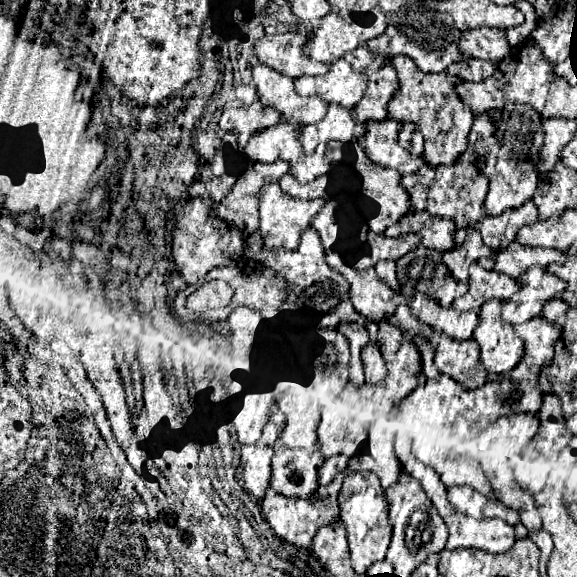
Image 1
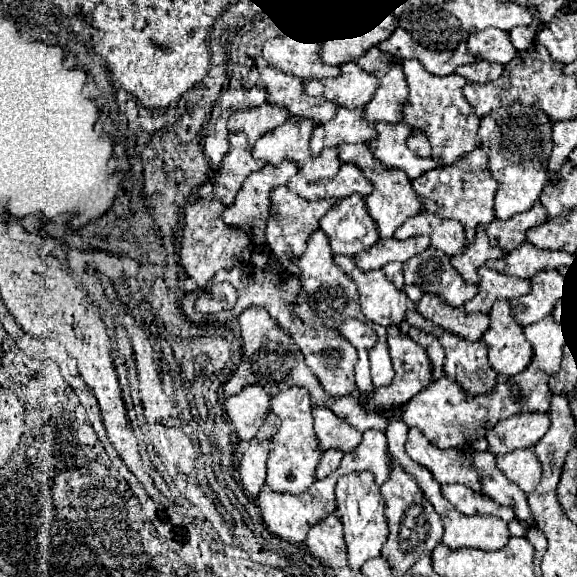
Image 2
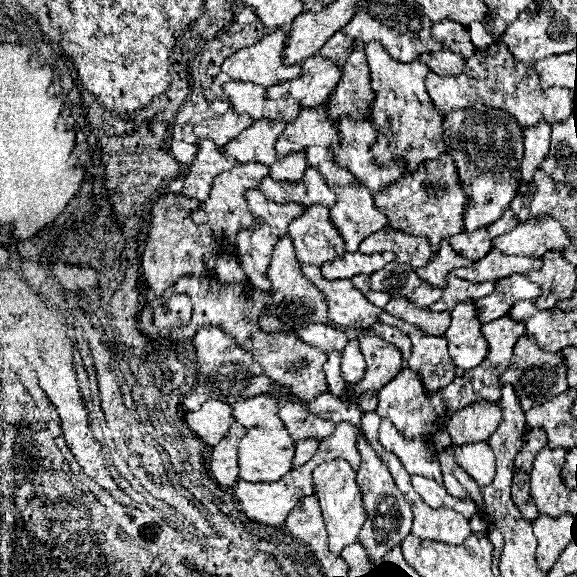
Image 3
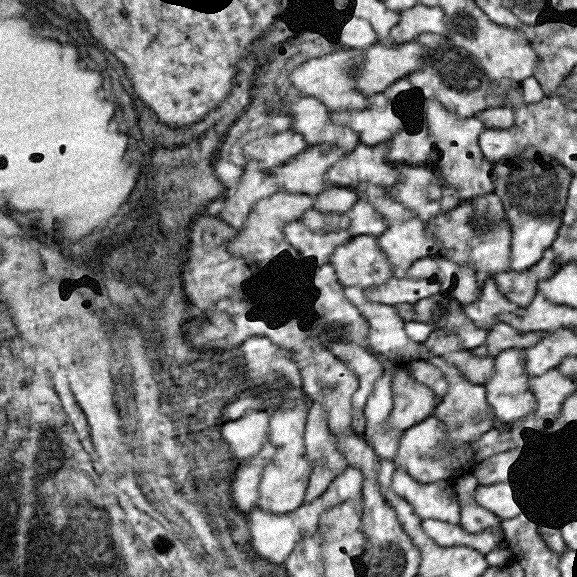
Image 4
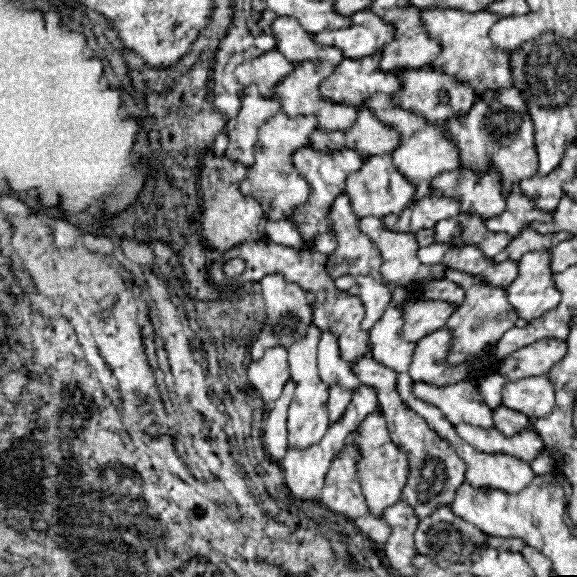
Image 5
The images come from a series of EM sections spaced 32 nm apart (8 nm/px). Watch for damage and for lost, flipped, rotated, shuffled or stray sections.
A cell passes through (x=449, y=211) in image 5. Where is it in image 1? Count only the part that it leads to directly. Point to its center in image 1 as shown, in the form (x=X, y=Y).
(x=377, y=248)

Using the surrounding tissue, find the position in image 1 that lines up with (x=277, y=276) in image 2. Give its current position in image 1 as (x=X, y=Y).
(x=271, y=274)

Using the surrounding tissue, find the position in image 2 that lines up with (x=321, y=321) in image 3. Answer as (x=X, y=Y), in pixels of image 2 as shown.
(x=355, y=314)

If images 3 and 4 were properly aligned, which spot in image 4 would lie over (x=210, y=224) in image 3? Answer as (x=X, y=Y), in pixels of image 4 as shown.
(x=242, y=254)

